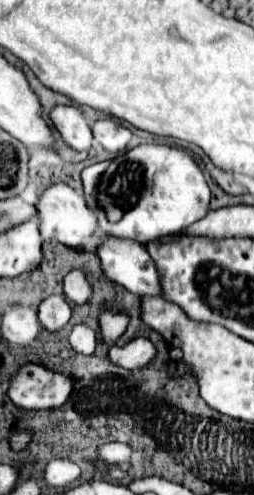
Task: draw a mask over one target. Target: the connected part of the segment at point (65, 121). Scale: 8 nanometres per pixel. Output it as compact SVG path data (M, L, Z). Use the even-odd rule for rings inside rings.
M56 106L50 112L60 138L74 150L88 150L92 146L92 132L84 112L76 106Z

